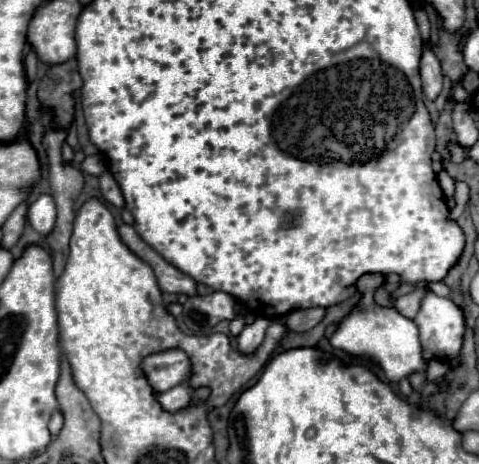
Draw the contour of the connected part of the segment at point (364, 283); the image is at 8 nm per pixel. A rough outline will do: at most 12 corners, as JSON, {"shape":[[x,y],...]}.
{"shape":[[381,274],[357,282],[361,304],[331,346],[373,358],[387,382],[425,370],[419,332],[373,302]]}

